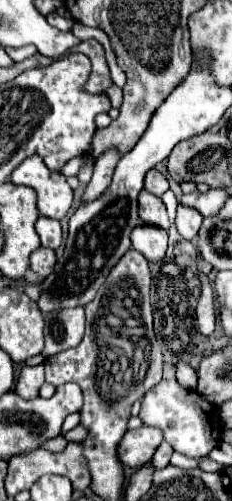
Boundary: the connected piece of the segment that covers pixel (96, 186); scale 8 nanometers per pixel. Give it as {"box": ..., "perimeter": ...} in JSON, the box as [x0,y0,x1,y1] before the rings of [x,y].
{"box":[84,149,122,201],"perimeter":[[[106,149],[106,153],[102,153],[102,157],[98,157],[94,161],[94,175],[92,175],[92,179],[86,187],[86,193],[84,193],[86,201],[92,201],[106,191],[120,159],[122,159],[122,153],[118,149]]]}

